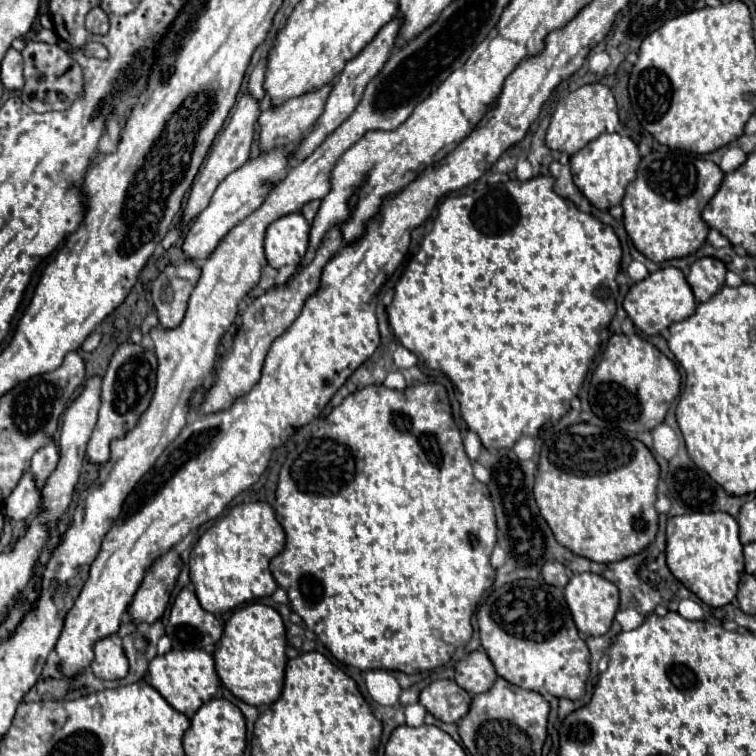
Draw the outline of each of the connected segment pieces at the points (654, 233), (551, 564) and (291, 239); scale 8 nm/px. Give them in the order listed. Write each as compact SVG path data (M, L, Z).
M652 151L642 157L636 179L622 199L624 229L634 247L654 263L692 255L706 241L708 225L700 213L714 197L724 173L712 161L686 151Z
M548 561L548 563L544 563L542 577L544 577L546 583L552 583L554 587L560 587L560 589L564 589L564 585L568 583L566 567L560 561Z
M288 213L266 229L264 249L268 265L280 269L284 265L300 265L310 241L310 225L302 213Z

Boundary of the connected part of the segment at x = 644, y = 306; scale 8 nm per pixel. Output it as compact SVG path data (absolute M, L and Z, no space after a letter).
M664 267L650 273L646 279L634 283L628 295L624 297L622 307L628 313L628 317L634 321L636 329L640 329L644 335L658 335L664 329L668 329L672 323L688 319L696 309L696 301L690 285L686 283L684 273L676 267Z

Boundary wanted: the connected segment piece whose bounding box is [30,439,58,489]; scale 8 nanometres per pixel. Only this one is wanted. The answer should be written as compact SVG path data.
M50 439L48 445L44 445L40 451L36 451L36 455L32 457L32 475L36 479L36 485L42 489L44 481L48 479L48 475L54 471L58 463L58 449L54 445L54 441Z

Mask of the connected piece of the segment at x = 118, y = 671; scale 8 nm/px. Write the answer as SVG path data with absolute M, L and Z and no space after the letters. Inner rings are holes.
M104 637L94 645L94 661L90 669L100 679L122 679L128 673L128 659L120 645L110 637Z

